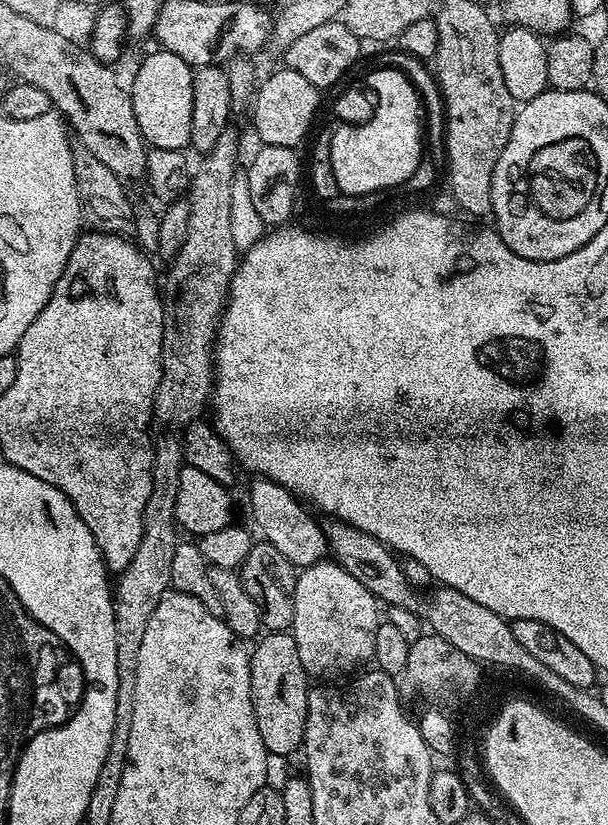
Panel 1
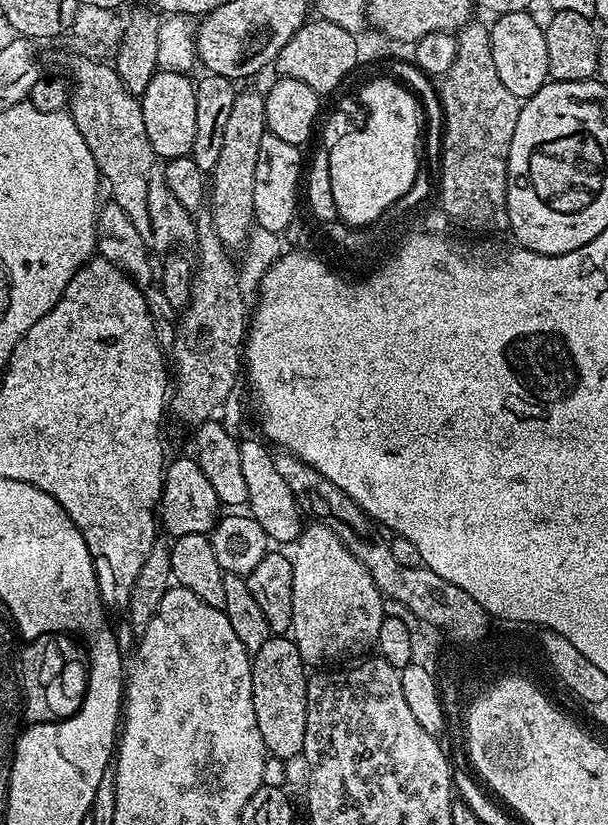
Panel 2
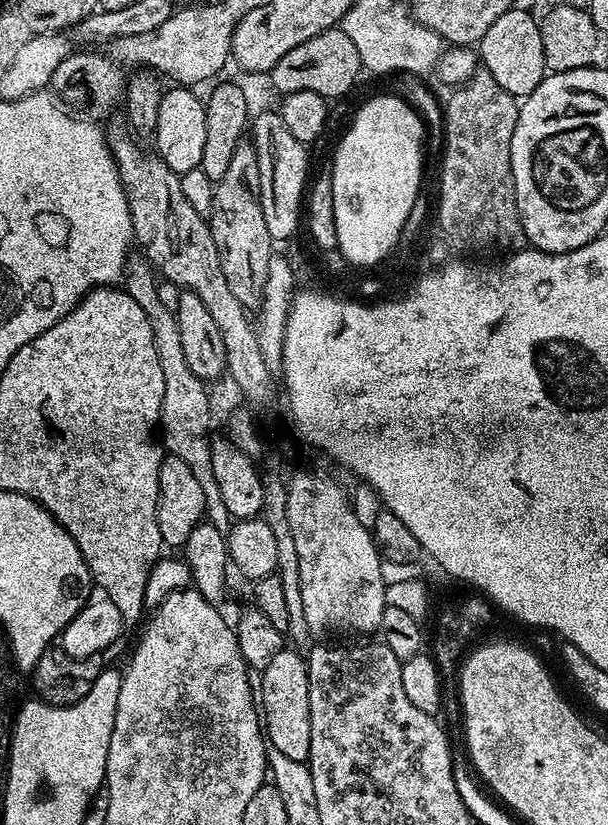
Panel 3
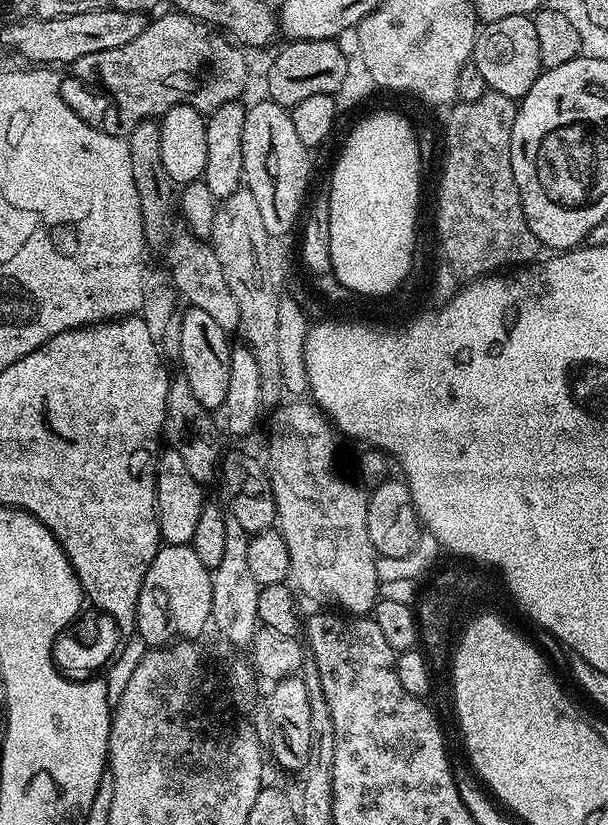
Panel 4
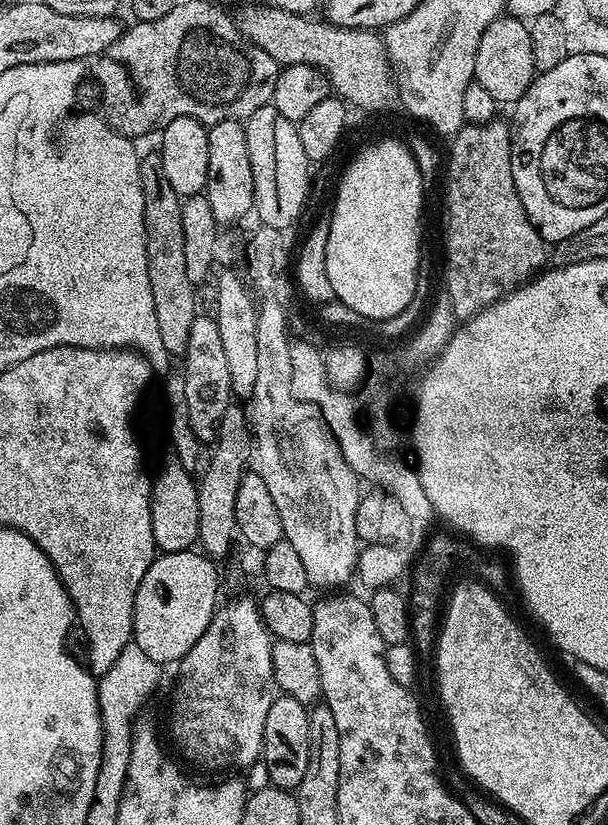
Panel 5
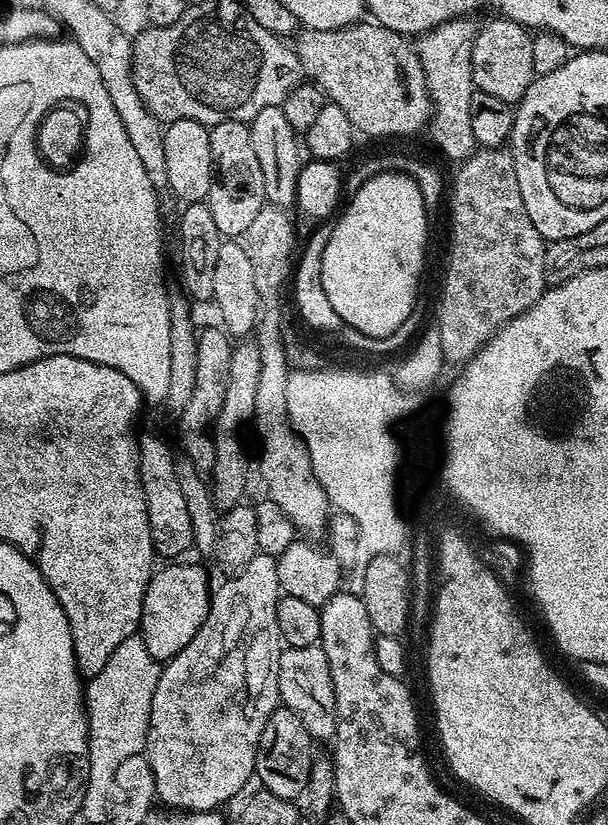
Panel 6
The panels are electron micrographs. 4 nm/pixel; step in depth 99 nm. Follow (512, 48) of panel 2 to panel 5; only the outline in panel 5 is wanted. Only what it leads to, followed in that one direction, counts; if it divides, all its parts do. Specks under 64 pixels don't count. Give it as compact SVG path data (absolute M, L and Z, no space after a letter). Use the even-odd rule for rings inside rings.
M511 14L499 16L497 20L490 22L490 26L486 26L486 34L482 34L482 42L478 42L478 54L474 58L474 78L494 97L497 105L515 105L522 94L526 94L537 75L527 23Z

